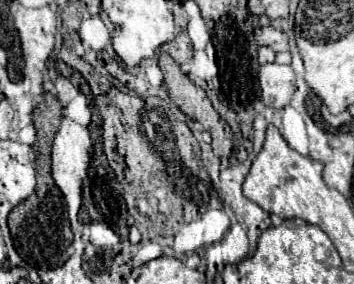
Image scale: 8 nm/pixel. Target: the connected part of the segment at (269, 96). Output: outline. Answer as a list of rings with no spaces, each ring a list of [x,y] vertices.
[[[264,64],[258,72],[262,102],[270,108],[284,108],[290,104],[294,94],[294,70],[280,64]]]

